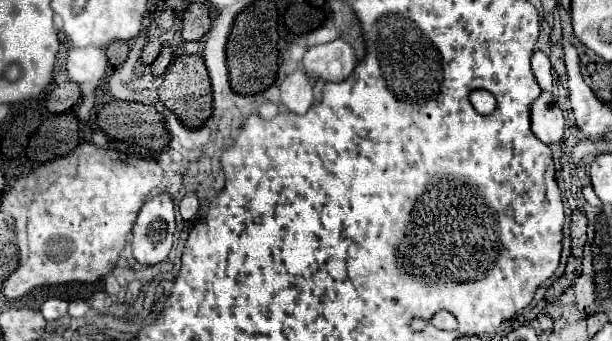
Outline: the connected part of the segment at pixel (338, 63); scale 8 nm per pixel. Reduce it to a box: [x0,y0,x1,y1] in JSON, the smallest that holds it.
[304,40,356,82]

